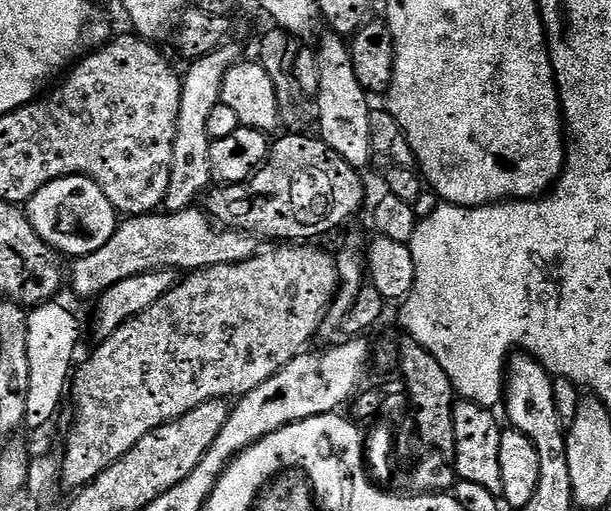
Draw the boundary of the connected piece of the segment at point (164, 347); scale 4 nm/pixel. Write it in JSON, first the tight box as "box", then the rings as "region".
{"box":[60,246,338,490],"region":[[[274,246],[271,252],[259,251],[257,256],[248,258],[239,264],[225,264],[224,266],[212,266],[211,268],[199,268],[197,272],[191,272],[185,278],[179,279],[164,298],[160,298],[144,314],[140,314],[131,320],[125,320],[119,328],[107,338],[101,341],[98,349],[87,358],[86,361],[77,365],[72,376],[72,396],[74,392],[74,425],[70,428],[70,433],[66,436],[66,461],[63,459],[60,464],[60,484],[61,487],[81,490],[86,485],[92,483],[98,475],[108,466],[115,464],[140,438],[144,438],[150,432],[155,432],[160,426],[196,410],[204,402],[209,400],[226,400],[247,396],[256,386],[268,382],[284,366],[288,366],[300,355],[307,351],[310,339],[319,331],[323,331],[326,323],[326,315],[330,309],[330,304],[338,292],[338,261],[333,255],[314,248],[318,246]]]}

